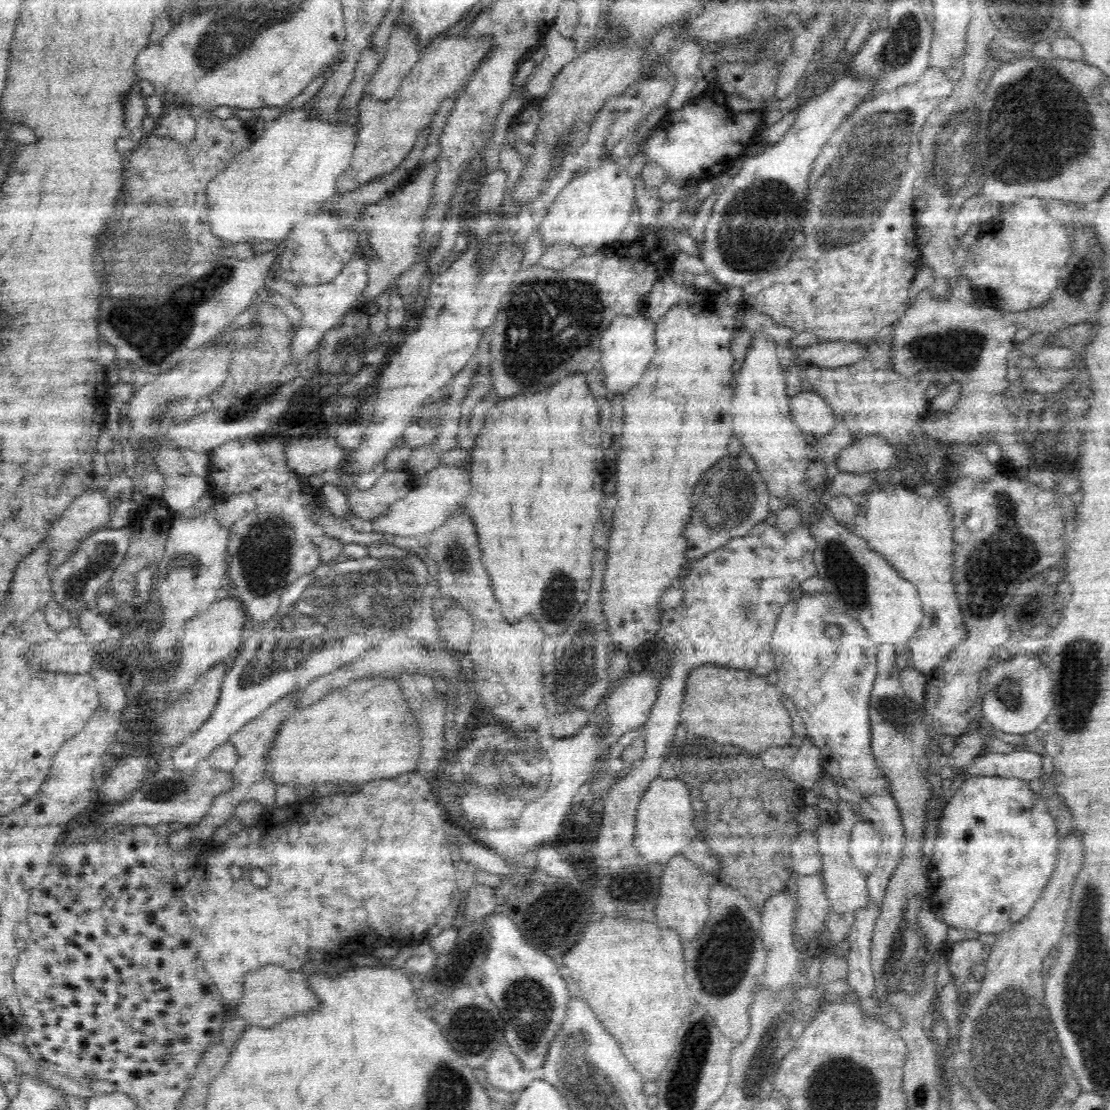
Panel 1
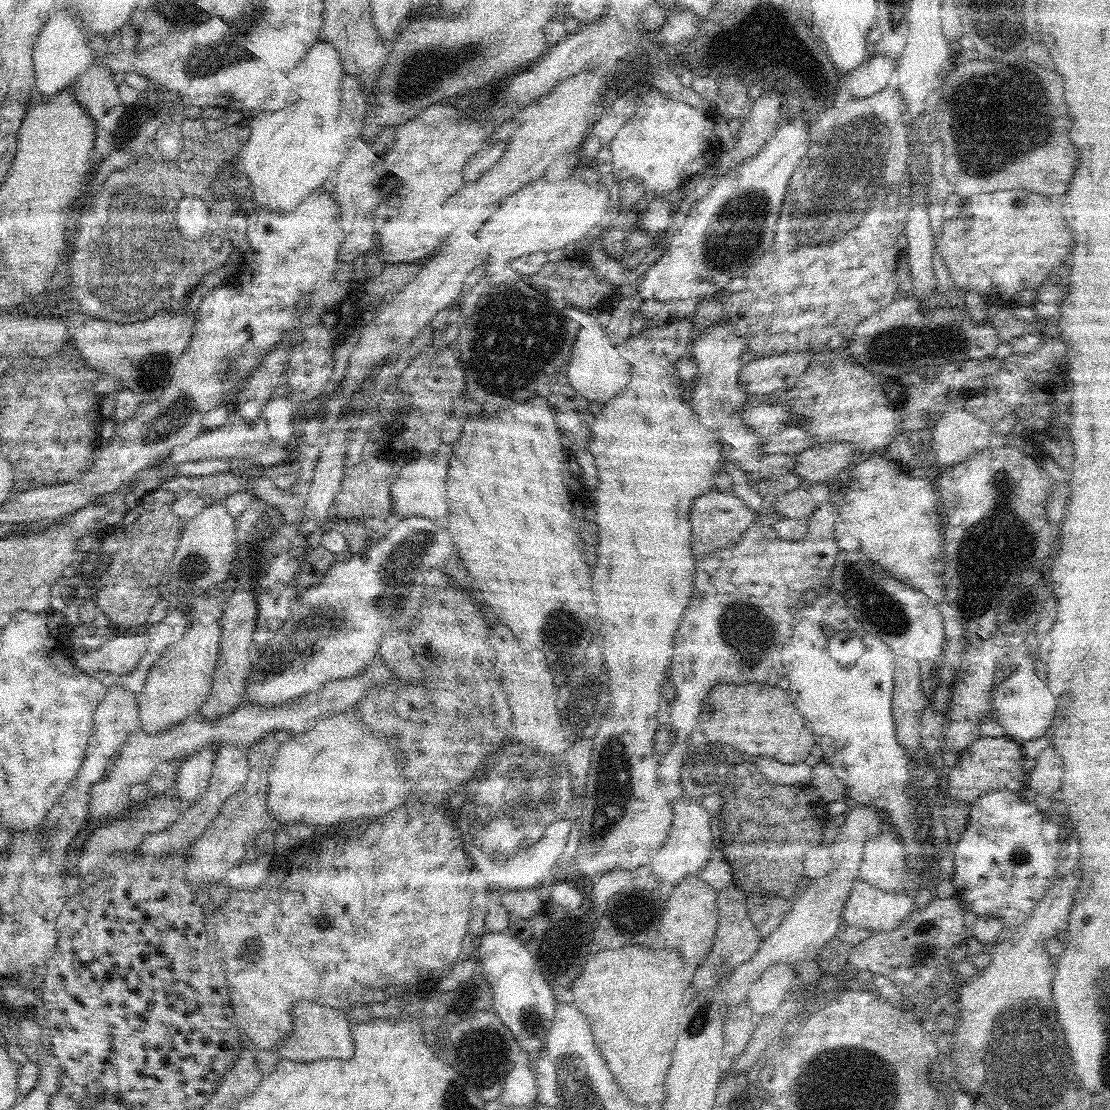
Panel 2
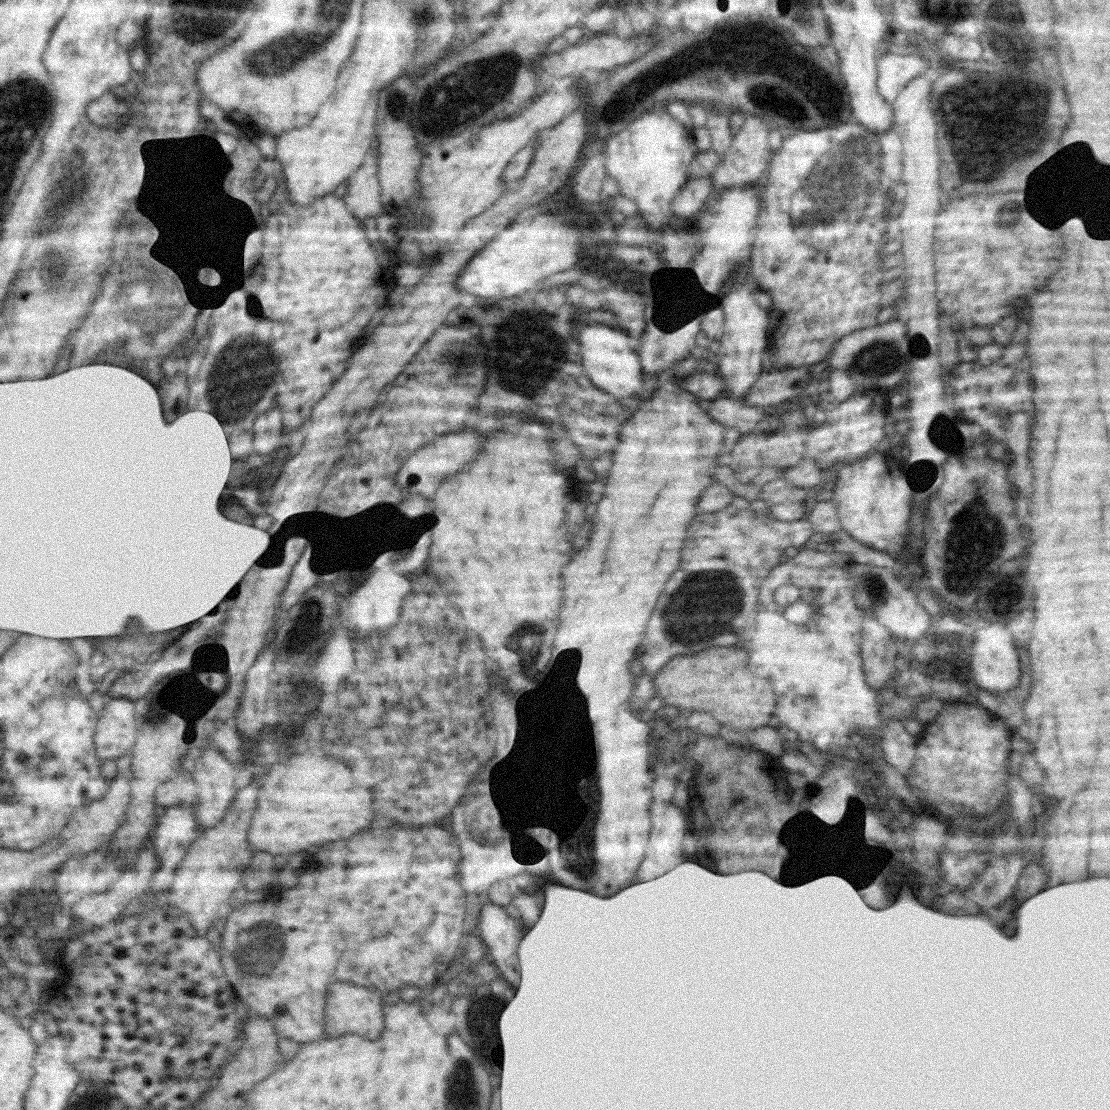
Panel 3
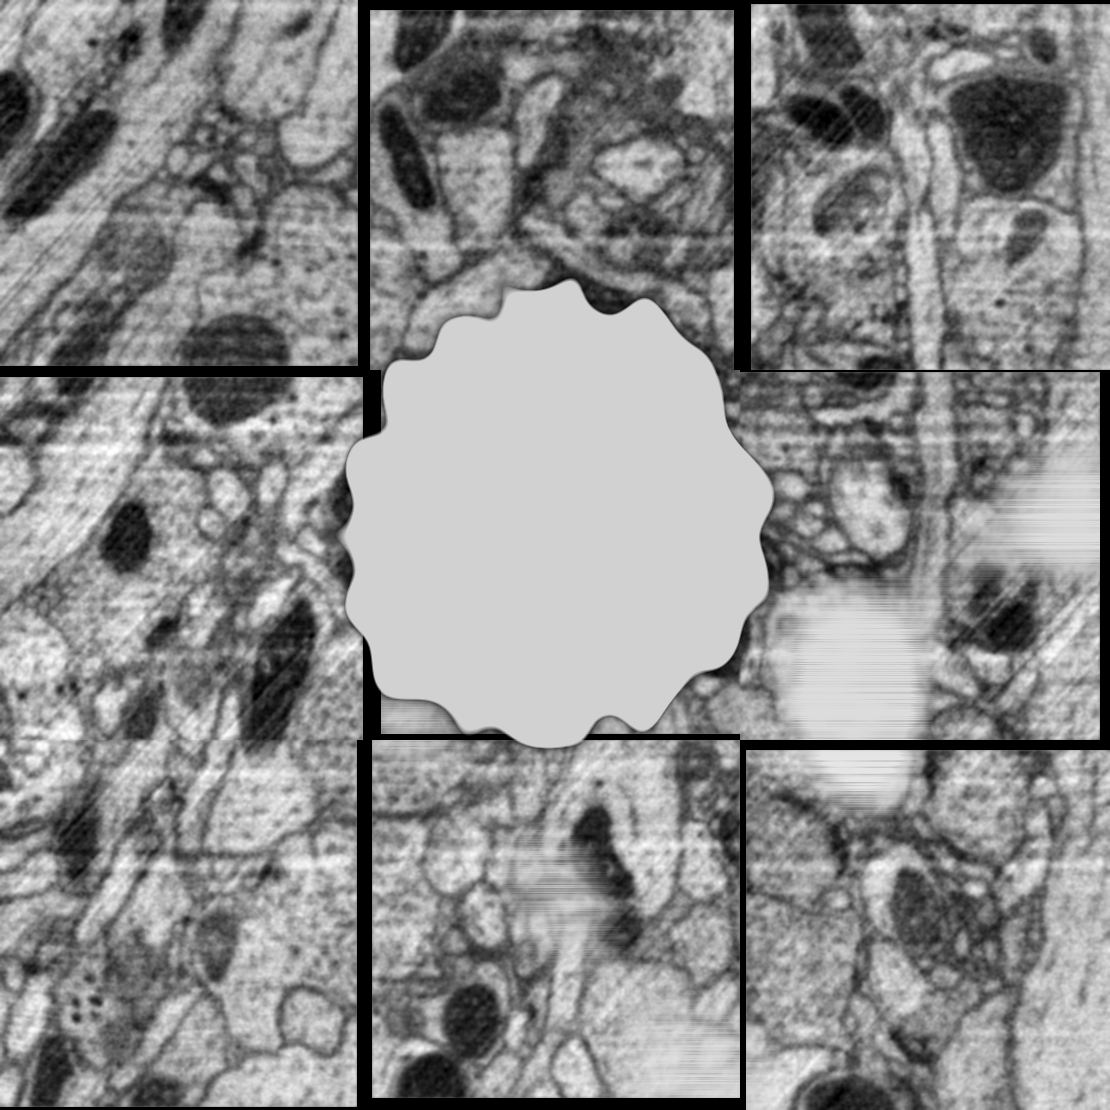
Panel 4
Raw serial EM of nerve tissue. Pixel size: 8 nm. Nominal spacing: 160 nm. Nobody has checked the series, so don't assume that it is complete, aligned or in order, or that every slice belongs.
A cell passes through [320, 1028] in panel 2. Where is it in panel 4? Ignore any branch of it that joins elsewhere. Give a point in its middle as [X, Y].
[307, 1017]

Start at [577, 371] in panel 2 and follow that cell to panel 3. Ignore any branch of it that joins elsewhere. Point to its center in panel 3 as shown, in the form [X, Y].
[613, 367]

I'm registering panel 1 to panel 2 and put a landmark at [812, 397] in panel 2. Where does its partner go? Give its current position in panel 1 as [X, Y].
[835, 398]

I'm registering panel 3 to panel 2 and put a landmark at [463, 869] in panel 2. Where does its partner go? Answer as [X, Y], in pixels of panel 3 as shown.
[459, 856]

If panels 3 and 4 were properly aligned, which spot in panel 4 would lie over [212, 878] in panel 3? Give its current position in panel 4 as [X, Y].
[177, 858]

